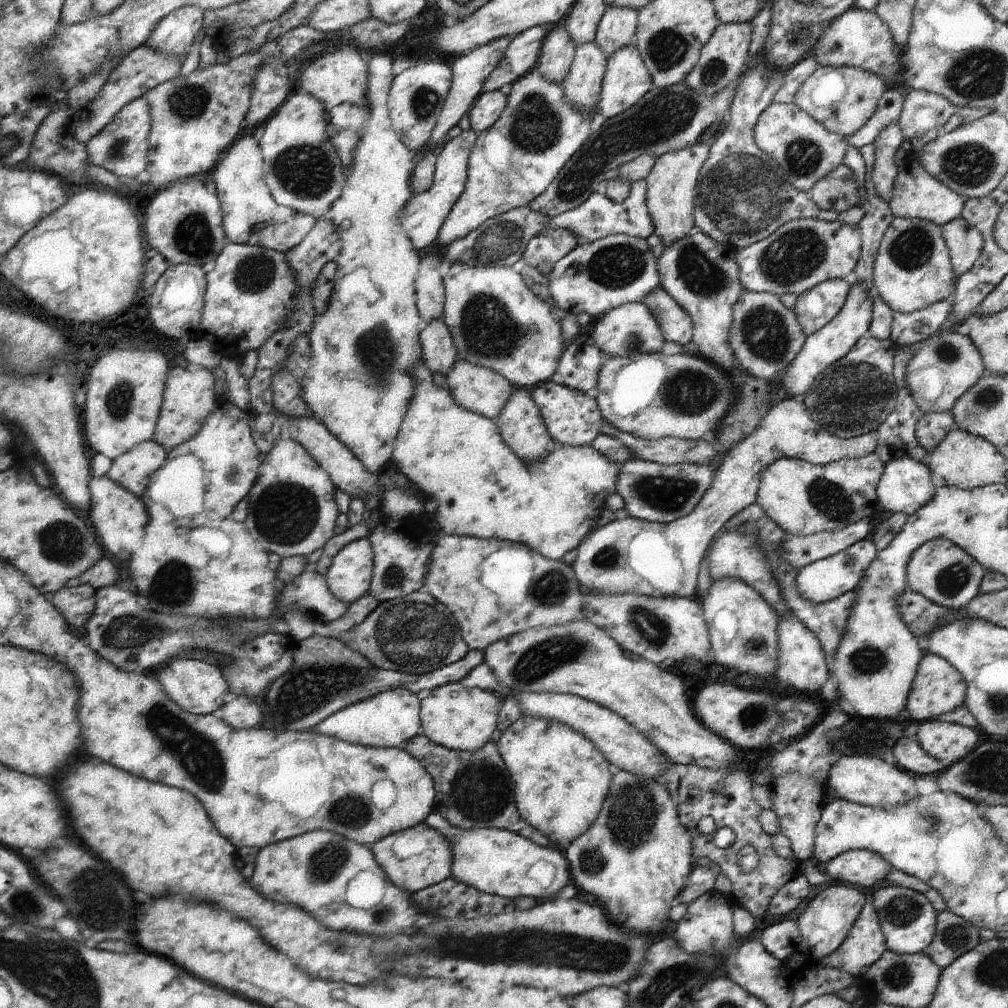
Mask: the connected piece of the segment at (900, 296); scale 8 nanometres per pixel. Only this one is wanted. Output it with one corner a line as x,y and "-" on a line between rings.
895,217
880,242
873,271
873,284
876,293
894,312
912,313
927,308
939,301
950,300
957,278
952,273
949,249
946,247
943,231
934,222
925,219
908,219

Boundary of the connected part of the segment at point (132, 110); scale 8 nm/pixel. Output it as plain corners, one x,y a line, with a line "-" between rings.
143,97
131,101
116,117
88,143
87,160
119,178
134,178
147,168
148,134
151,130
149,105

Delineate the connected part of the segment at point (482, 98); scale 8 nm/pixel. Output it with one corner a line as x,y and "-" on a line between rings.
500,90
482,92
467,115
471,131
480,134
489,130
500,119
506,104
507,96

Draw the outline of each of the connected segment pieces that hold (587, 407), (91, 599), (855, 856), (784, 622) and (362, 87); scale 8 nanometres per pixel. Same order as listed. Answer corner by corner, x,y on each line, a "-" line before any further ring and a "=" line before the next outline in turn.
552,379
532,388
531,394
545,423
546,431
554,442
568,447
591,446
601,434
605,419
600,413
597,401
586,393
569,388
=
85,584
75,588
65,586
55,592
51,603
62,613
67,627
77,631
92,617
96,603
95,589
=
864,850
844,852
820,868
836,882
850,882
868,888
882,882
892,870
877,853
=
791,612
778,616
777,642
779,647
775,676
779,680
786,680
801,694
819,695
820,686
829,679
827,670
828,659
823,654
817,637
=
350,44
350,46
342,46
334,52
320,56
318,60
310,62
300,76
300,84
302,84
302,91
314,96
324,106
325,111
340,104
342,104
342,106
338,106
340,110
366,110
366,108
344,103
366,105
364,102
366,102
368,93
367,77
367,62
364,60
361,50
354,44

